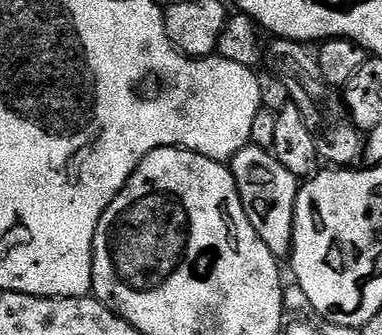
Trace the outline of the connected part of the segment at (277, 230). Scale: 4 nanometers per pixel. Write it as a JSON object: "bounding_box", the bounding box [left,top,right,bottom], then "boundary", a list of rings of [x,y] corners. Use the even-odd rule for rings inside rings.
{"bounding_box":[228,146,300,257],"boundary":[[[255,146],[241,148],[229,161],[228,167],[234,174],[244,214],[248,214],[252,230],[260,234],[260,242],[264,242],[274,256],[289,257],[290,249],[294,246],[294,211],[300,187],[299,177],[284,170],[273,151]]]}

